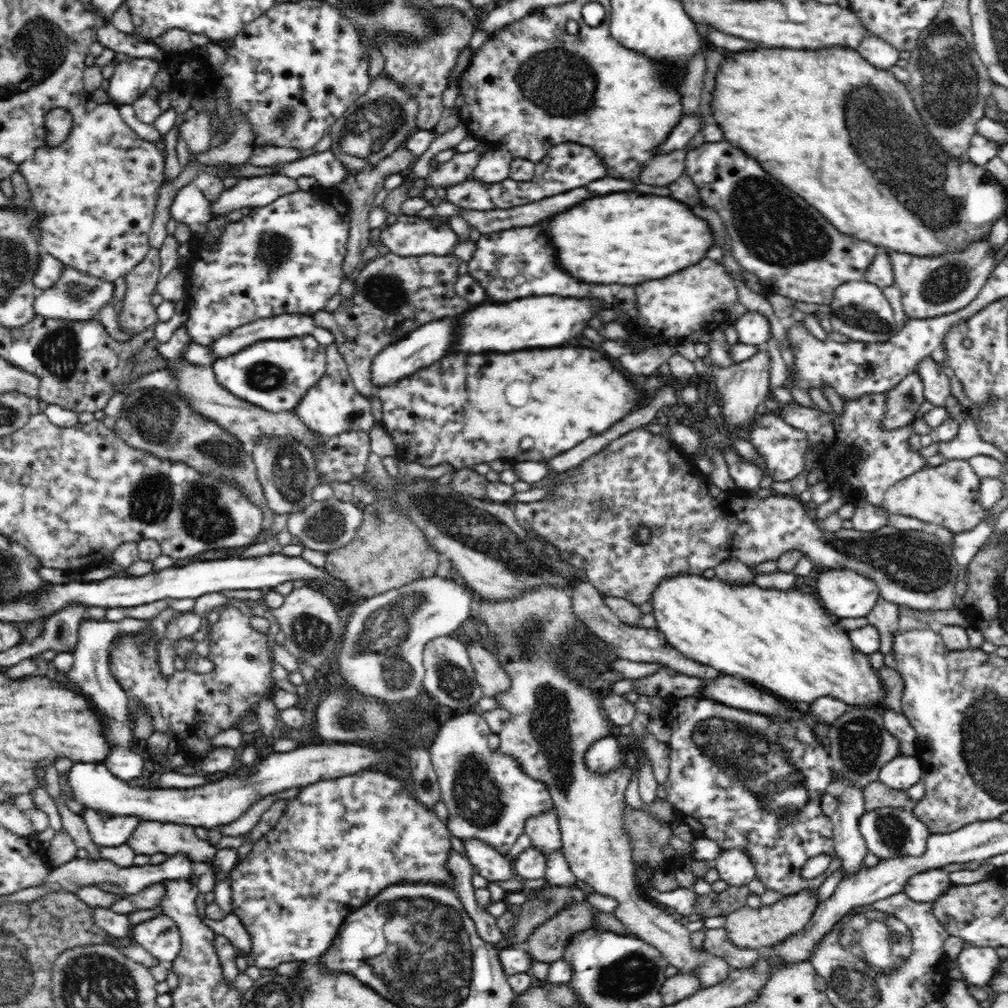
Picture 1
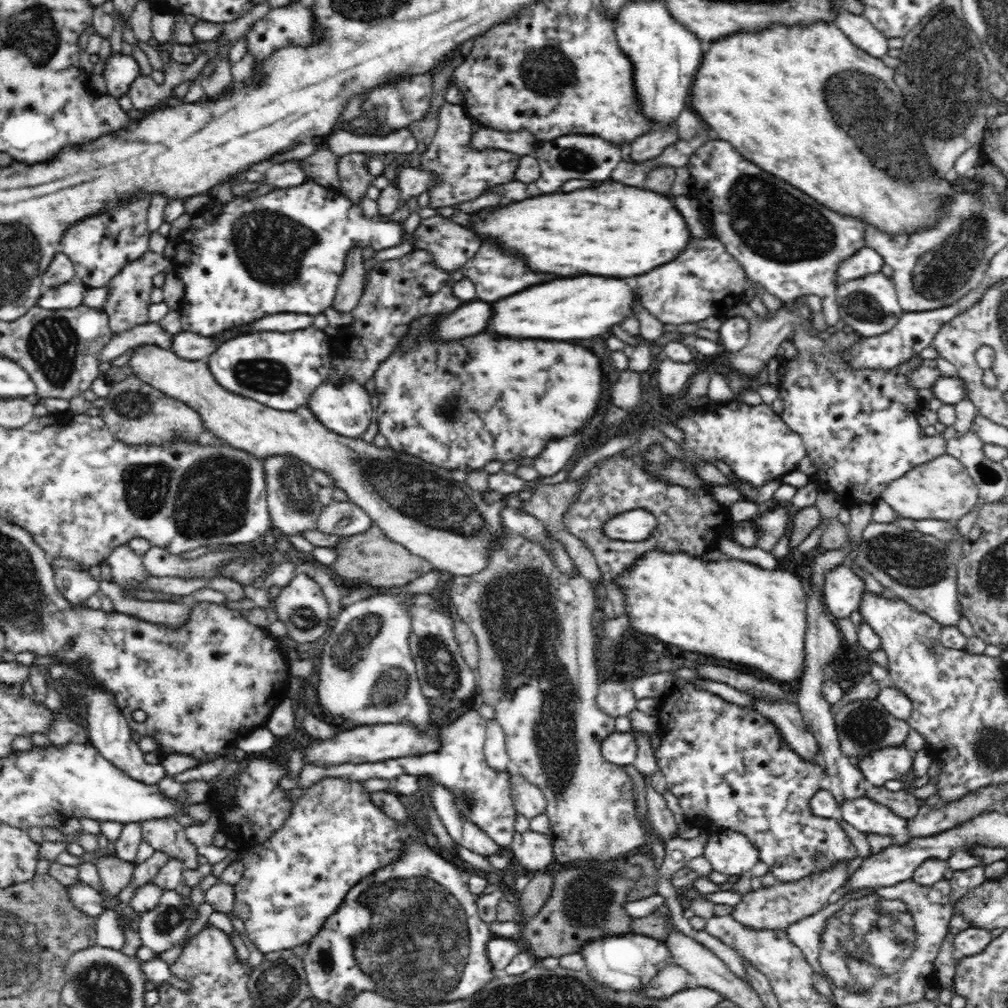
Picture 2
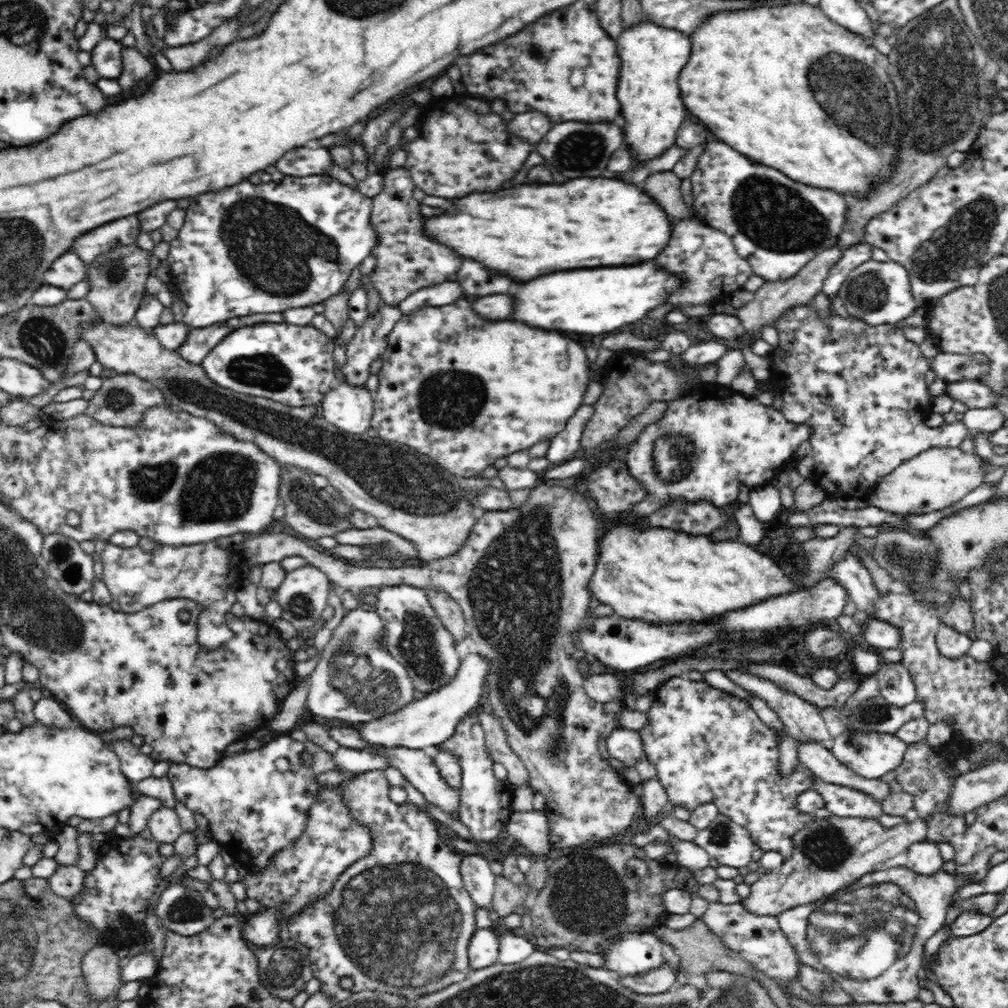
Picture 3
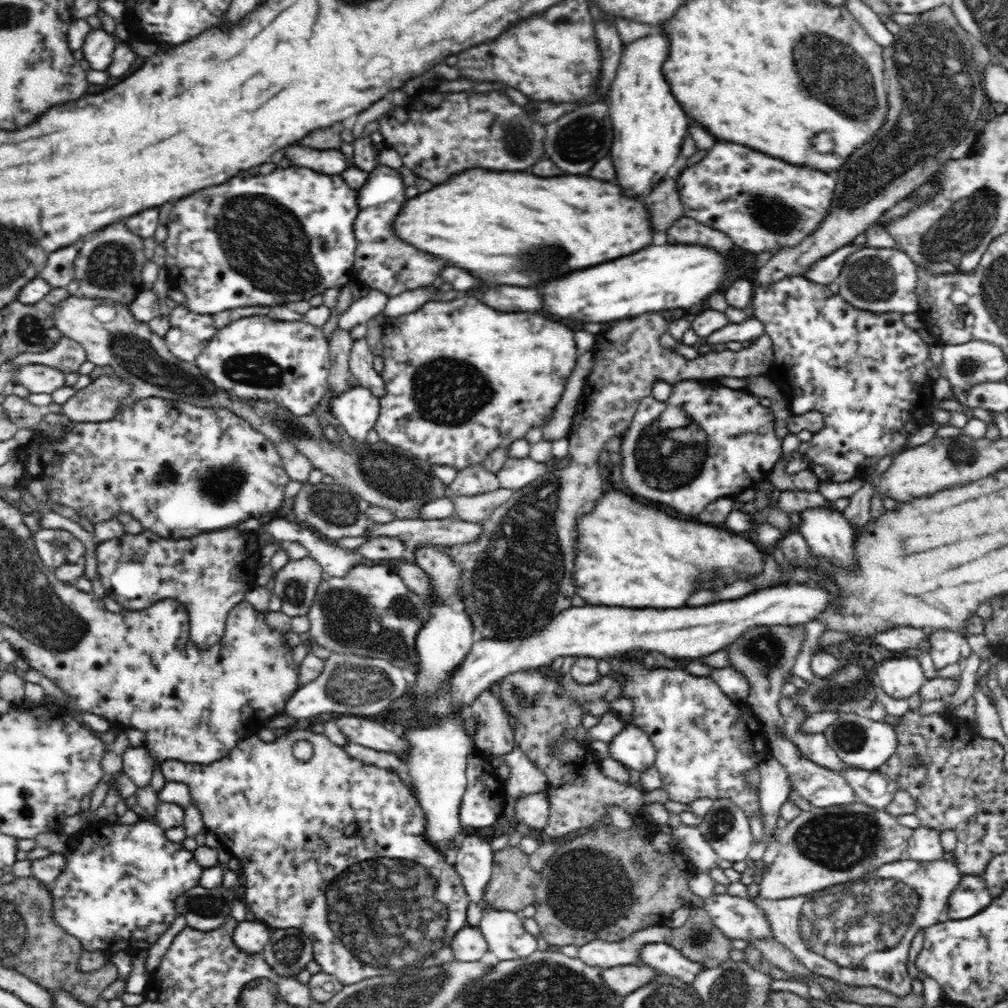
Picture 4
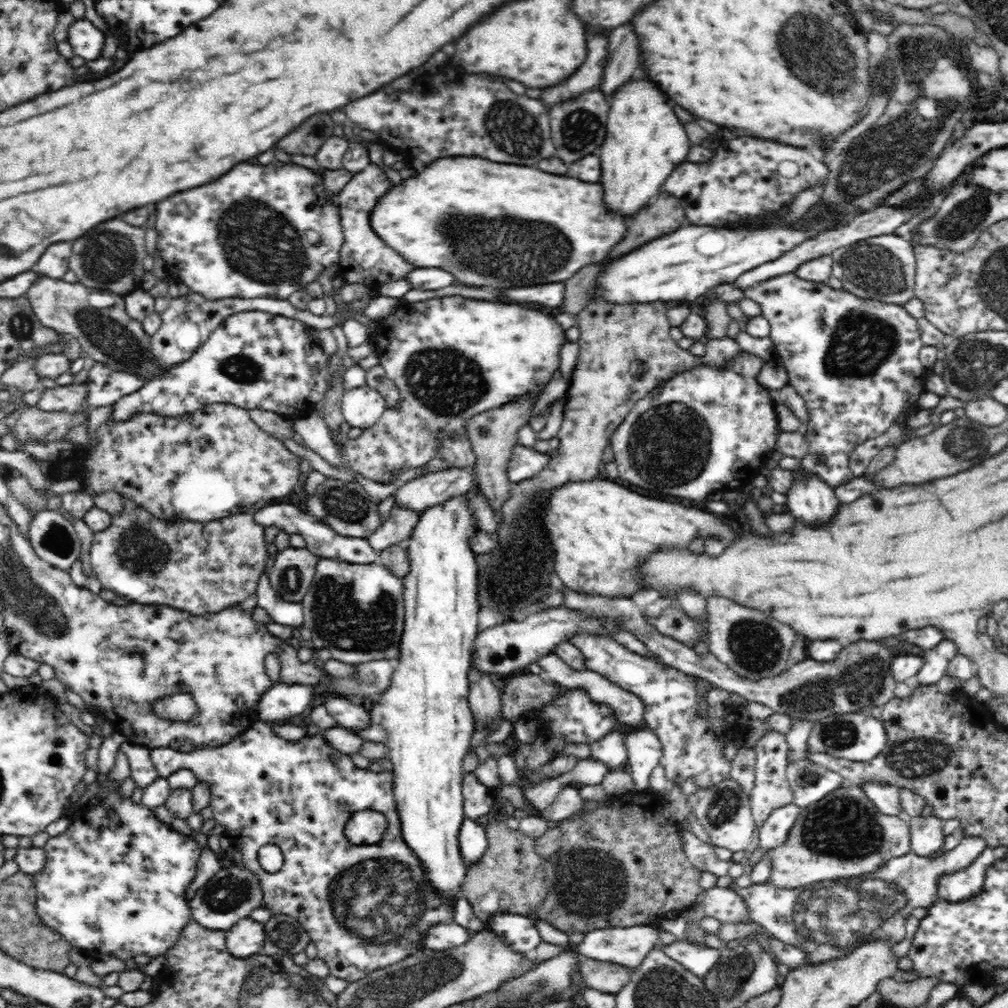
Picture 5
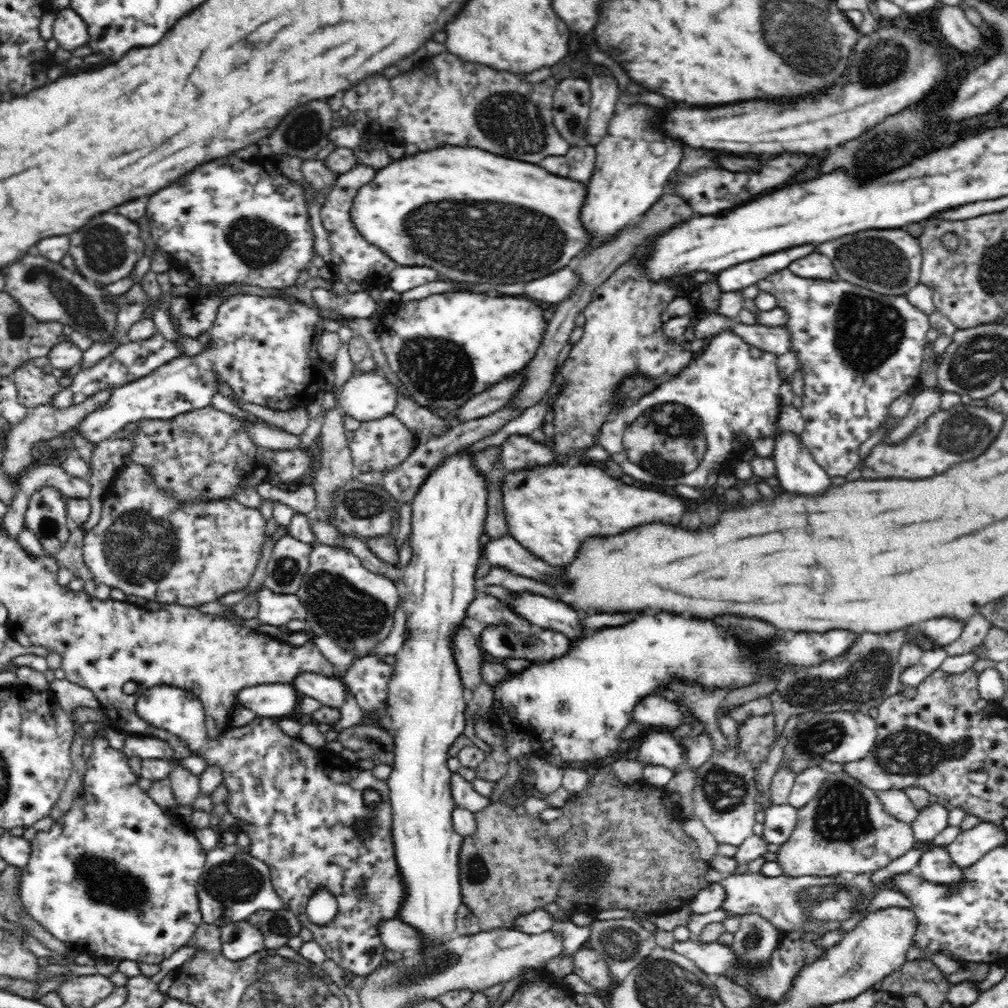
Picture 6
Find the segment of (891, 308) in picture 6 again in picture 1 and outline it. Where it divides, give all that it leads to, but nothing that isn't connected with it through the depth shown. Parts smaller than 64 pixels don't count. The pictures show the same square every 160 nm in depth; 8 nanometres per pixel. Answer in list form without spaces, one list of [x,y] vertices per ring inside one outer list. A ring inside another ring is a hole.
[[[887,393],[864,394],[862,398],[856,398],[856,400],[844,400],[844,404],[844,413],[840,416],[837,416],[834,411],[831,414],[825,414],[817,408],[805,408],[797,402],[786,406],[781,405],[777,413],[787,424],[806,435],[809,446],[817,452],[817,466],[825,472],[833,471],[827,478],[831,487],[842,492],[856,492],[858,496],[862,496],[863,502],[882,506],[886,492],[893,485],[926,468],[925,458],[919,451],[912,450],[909,444],[909,438],[915,434],[915,430],[912,425],[898,430],[888,430],[883,426],[884,410],[888,408]]]

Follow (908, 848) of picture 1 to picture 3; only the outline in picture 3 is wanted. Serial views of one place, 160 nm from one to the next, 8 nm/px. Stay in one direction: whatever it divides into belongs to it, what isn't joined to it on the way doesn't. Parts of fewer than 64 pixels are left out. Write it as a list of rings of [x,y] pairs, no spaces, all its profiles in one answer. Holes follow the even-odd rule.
[[[815,776],[814,791],[818,791],[824,799],[824,806],[836,816],[851,816],[852,818],[880,818],[883,808],[874,797],[838,784],[828,784]]]

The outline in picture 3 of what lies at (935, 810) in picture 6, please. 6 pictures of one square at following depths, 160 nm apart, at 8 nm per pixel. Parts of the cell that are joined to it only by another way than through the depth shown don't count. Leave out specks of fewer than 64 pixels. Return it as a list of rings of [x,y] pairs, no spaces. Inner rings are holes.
[[[922,840],[910,846],[905,866],[916,874],[936,874],[941,870],[942,864],[944,860],[937,843]]]

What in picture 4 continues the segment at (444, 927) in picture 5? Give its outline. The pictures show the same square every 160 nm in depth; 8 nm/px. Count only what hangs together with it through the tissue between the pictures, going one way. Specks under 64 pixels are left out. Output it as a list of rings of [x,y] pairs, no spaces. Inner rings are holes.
[[[466,927],[450,942],[455,959],[462,962],[480,961],[489,950],[487,941],[479,927]]]

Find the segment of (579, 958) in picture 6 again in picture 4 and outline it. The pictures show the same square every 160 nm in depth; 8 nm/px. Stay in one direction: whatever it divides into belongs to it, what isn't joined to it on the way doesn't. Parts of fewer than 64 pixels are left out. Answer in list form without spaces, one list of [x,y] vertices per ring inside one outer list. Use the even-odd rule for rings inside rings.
[[[646,964],[621,965],[613,968],[600,969],[601,979],[606,988],[624,997],[644,983],[652,980],[658,972]]]

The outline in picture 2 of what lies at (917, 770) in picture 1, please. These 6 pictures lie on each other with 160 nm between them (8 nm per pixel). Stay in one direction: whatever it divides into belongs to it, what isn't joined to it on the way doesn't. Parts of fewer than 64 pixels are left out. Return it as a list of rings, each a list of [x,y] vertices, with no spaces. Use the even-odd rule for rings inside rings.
[[[902,746],[872,750],[868,756],[854,760],[868,784],[884,786],[888,780],[900,780],[913,770],[913,753]]]

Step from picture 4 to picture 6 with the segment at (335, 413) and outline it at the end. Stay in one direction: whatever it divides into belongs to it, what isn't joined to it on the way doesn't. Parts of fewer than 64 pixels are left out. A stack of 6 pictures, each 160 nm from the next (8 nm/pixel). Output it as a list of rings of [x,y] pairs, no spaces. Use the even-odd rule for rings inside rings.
[[[360,370],[343,384],[338,407],[361,423],[395,414],[396,387],[376,372]]]

